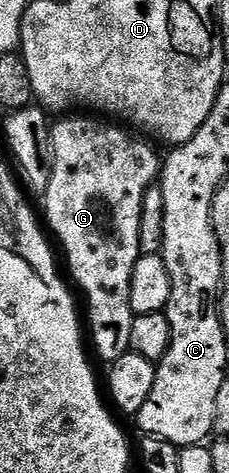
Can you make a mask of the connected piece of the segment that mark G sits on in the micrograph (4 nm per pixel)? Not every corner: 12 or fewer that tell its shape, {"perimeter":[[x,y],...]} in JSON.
{"perimeter":[[87,114],[51,124],[47,220],[95,352],[131,351],[141,202],[161,156]]}

